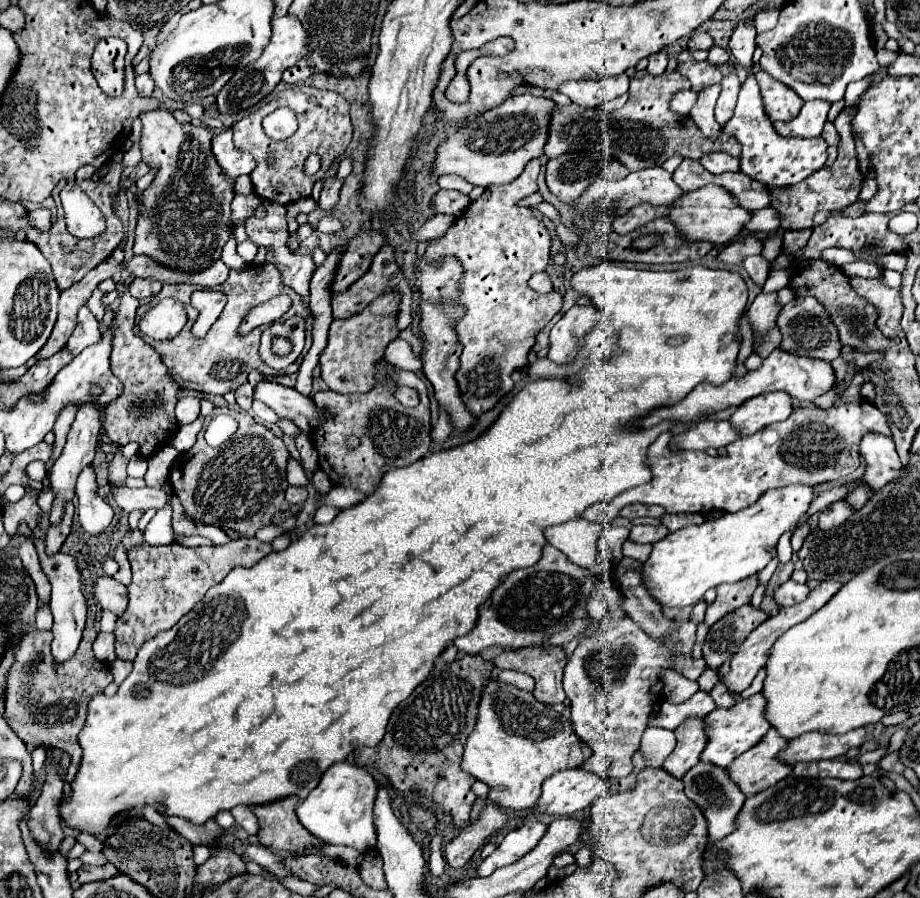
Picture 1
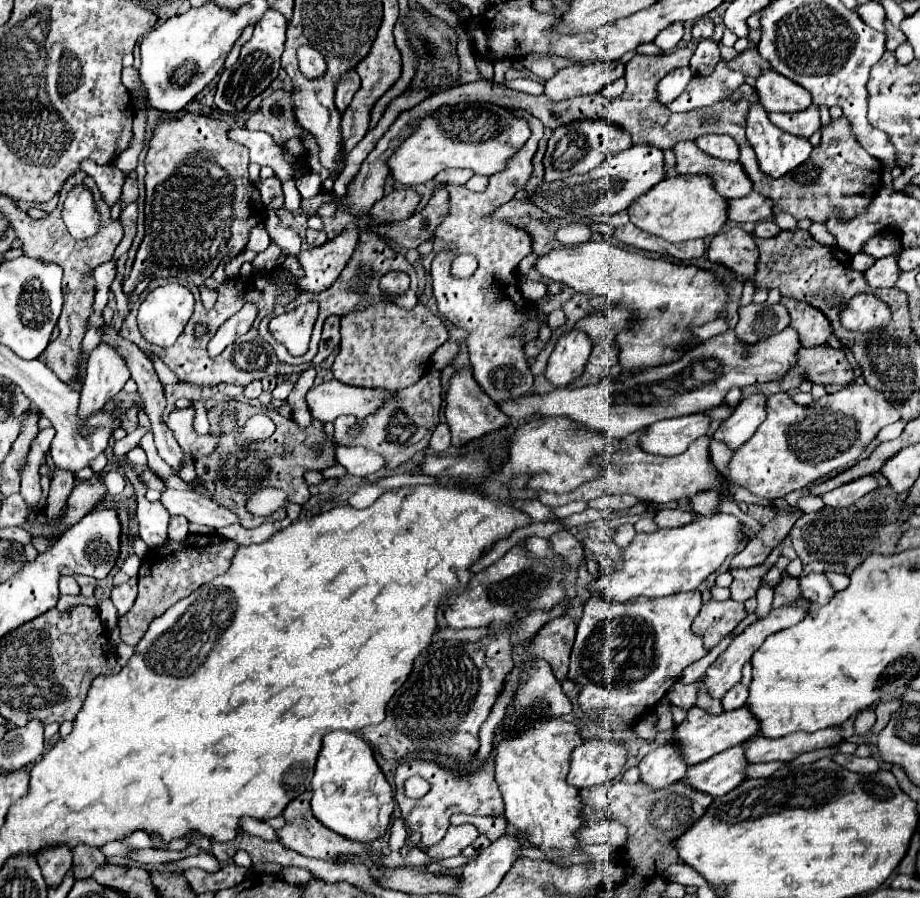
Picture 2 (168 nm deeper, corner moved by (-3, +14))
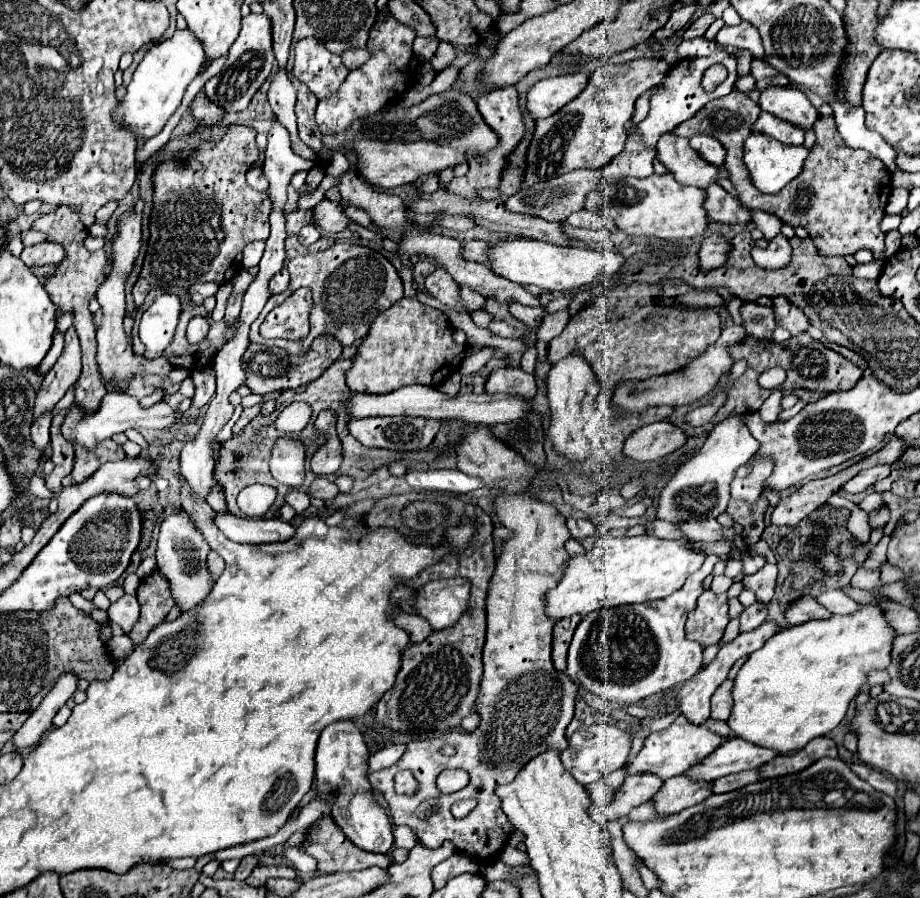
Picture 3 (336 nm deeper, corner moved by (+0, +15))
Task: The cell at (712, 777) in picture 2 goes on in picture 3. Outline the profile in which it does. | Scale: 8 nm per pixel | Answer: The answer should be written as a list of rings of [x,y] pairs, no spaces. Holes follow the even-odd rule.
[[[679,774],[671,780],[665,780],[663,788],[653,800],[655,800],[657,812],[675,814],[675,812],[681,812],[683,808],[701,804],[711,794],[713,794],[713,782],[697,784],[697,780],[691,780],[687,774]]]

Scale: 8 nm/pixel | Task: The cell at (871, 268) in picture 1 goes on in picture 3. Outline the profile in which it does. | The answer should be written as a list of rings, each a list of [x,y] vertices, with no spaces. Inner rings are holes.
[[[873,260],[869,264],[855,264],[853,276],[857,276],[857,278],[879,278],[881,268],[883,268],[883,264],[877,260]]]

